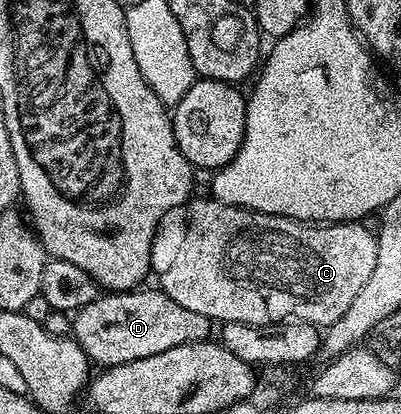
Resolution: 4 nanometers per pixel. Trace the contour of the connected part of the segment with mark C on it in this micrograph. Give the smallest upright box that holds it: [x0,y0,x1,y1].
[160,198,377,325]

